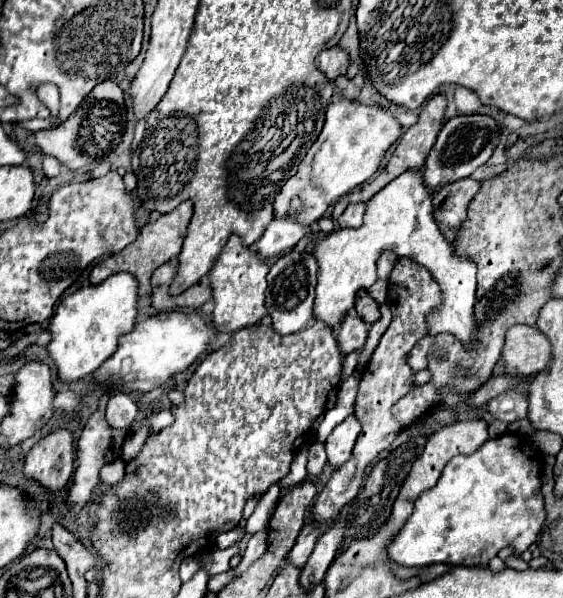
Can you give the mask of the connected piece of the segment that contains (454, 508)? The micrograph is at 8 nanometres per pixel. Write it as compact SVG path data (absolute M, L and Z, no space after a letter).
M511 433L489 439L473 455L453 457L437 485L415 501L413 515L389 547L389 557L403 567L431 563L477 567L487 565L505 547L521 555L537 539L547 517L541 495L541 467L543 455Z

